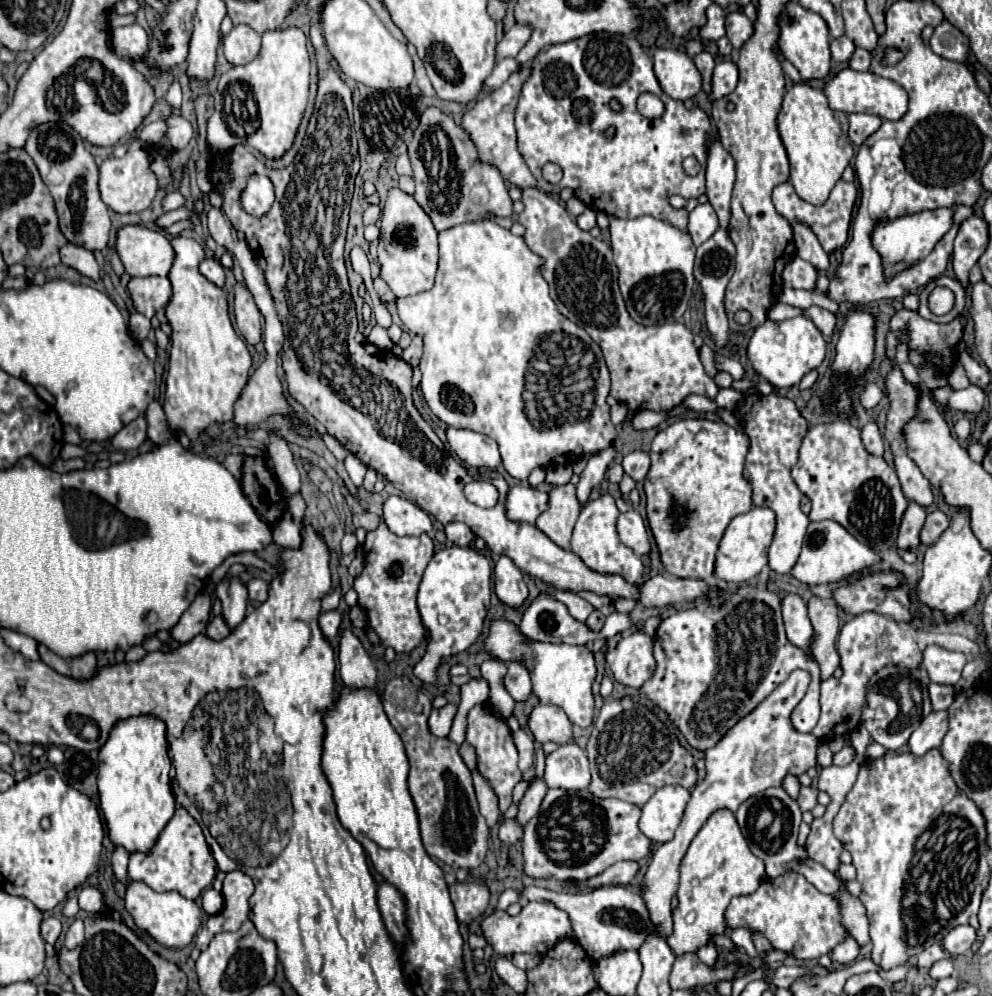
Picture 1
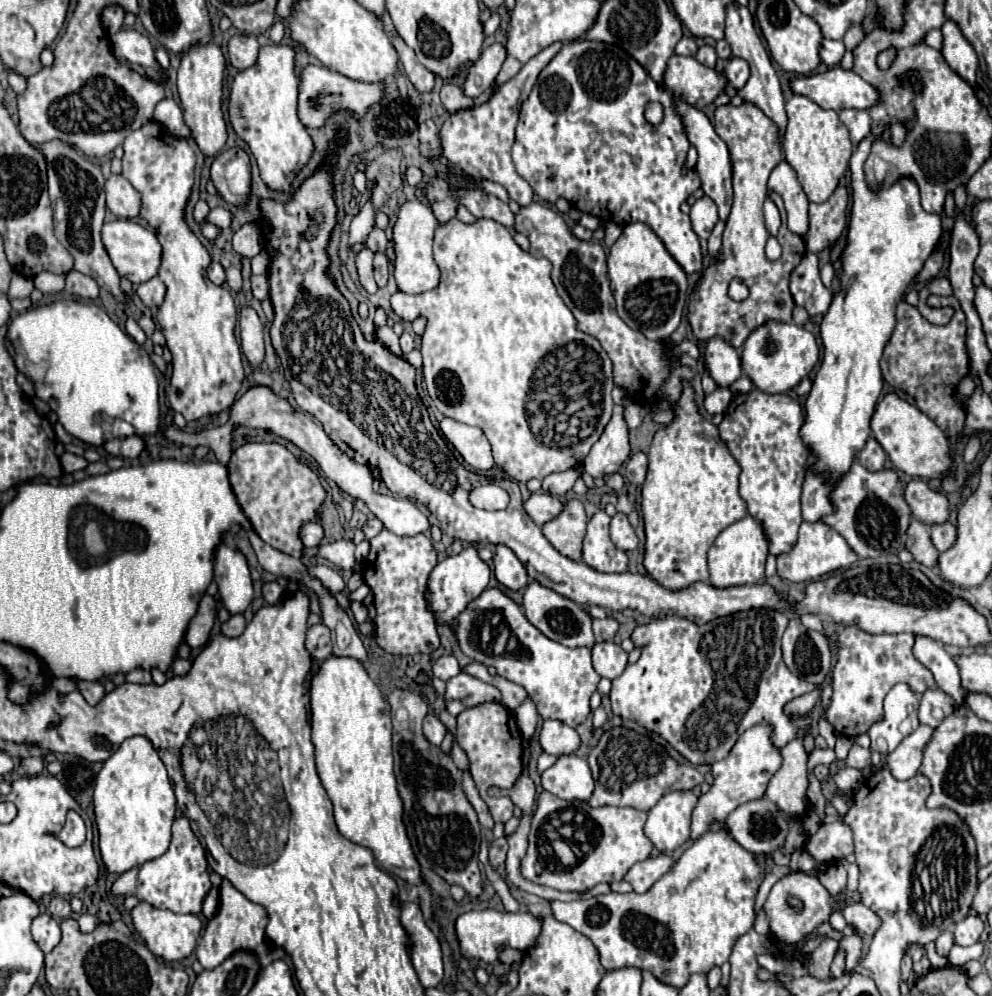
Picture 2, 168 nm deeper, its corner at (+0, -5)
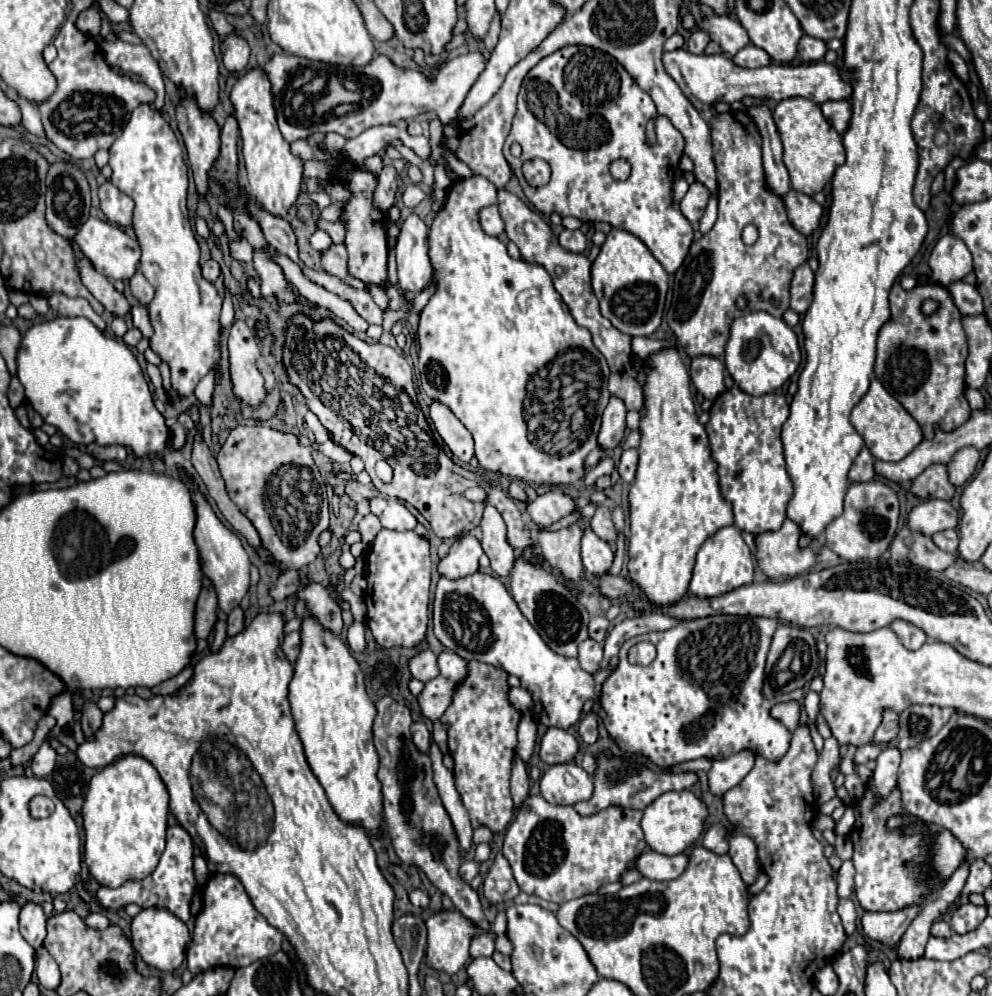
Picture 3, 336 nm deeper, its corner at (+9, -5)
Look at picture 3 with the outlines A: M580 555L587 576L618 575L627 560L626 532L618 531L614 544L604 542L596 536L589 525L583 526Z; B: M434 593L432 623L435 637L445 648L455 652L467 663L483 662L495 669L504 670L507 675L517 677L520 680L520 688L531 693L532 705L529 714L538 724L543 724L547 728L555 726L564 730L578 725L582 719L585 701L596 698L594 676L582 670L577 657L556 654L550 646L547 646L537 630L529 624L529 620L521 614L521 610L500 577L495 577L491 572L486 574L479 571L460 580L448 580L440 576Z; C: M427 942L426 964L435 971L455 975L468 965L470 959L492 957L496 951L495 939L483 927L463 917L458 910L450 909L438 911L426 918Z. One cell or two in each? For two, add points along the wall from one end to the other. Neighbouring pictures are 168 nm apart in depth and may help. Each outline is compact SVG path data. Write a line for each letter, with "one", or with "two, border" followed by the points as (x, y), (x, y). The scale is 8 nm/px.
A: two, border (613, 546), (613, 560), (607, 573)
B: one
C: two, border (487, 933), (481, 933), (470, 942), (469, 955), (471, 957)

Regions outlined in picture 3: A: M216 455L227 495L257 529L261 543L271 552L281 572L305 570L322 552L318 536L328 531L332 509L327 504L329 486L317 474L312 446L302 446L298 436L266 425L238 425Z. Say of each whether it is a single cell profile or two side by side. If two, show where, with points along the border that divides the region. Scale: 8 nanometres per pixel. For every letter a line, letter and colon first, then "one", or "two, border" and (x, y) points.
A: one

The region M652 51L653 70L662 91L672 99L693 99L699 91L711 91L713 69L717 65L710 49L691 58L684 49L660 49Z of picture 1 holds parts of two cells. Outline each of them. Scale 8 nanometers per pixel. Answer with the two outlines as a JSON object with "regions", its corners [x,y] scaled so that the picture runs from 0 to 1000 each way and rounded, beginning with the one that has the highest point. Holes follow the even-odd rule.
{"regions":[[[[665,49],[657,51],[658,70],[667,91],[677,99],[692,101],[707,91],[708,79],[705,71],[690,49]]],[[[716,49],[708,51],[699,57],[700,65],[705,71],[708,79],[707,90],[715,93],[717,91],[717,79],[719,74],[719,69],[723,65],[720,53],[716,55]]]]}

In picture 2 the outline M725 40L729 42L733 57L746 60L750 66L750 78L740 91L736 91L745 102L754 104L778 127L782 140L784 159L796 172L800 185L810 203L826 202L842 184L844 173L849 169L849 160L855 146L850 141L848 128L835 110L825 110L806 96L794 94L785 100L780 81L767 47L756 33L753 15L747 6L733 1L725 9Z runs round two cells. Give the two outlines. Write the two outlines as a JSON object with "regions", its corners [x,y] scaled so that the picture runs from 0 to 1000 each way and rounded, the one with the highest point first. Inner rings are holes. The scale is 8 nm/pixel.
{"regions":[[[[739,1],[731,9],[731,40],[735,42],[739,57],[752,60],[756,66],[756,78],[752,85],[746,91],[742,91],[751,102],[760,104],[770,112],[771,116],[776,118],[784,128],[785,139],[788,141],[793,128],[793,113],[791,109],[791,99],[788,95],[786,81],[781,68],[777,64],[777,57],[773,47],[768,44],[766,36],[762,33],[759,15],[755,12],[753,6]]],[[[800,94],[791,100],[791,109],[793,128],[788,140],[790,160],[802,173],[815,202],[823,205],[833,203],[844,187],[849,185],[862,150],[855,129],[842,110],[832,110],[813,96]]]]}

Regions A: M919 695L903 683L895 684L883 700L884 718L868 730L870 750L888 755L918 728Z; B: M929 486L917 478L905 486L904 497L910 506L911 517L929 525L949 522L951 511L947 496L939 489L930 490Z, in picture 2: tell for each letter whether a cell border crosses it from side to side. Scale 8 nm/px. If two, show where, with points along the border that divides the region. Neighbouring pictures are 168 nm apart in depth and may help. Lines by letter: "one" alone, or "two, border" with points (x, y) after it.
A: one
B: one

